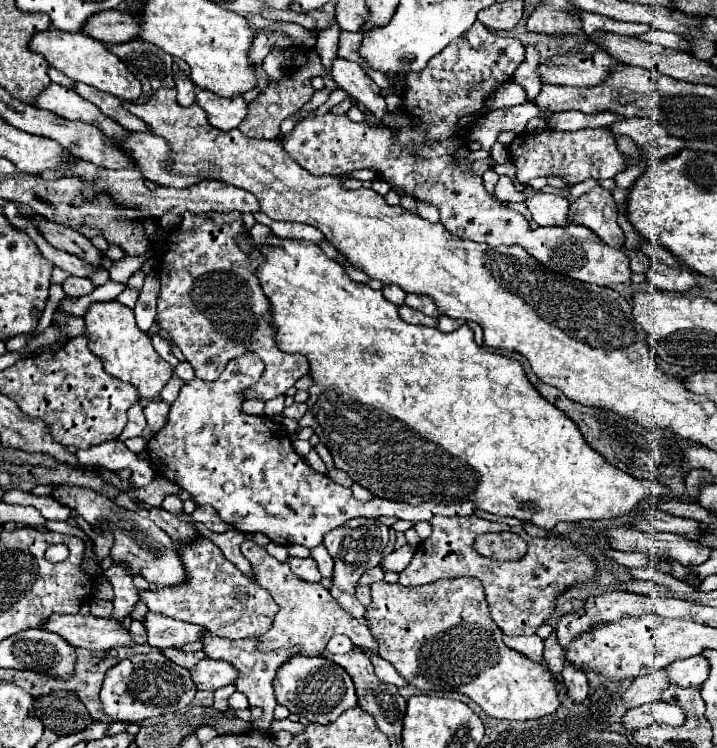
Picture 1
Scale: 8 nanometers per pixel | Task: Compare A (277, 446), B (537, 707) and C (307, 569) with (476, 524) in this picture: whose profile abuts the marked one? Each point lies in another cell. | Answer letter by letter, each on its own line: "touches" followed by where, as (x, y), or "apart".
A: touches (451, 516)
B: touches (460, 577)
C: apart

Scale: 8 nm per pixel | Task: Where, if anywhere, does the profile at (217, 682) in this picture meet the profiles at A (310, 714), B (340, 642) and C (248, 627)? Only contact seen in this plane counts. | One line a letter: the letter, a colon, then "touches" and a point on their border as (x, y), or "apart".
A: apart
B: apart
C: apart

